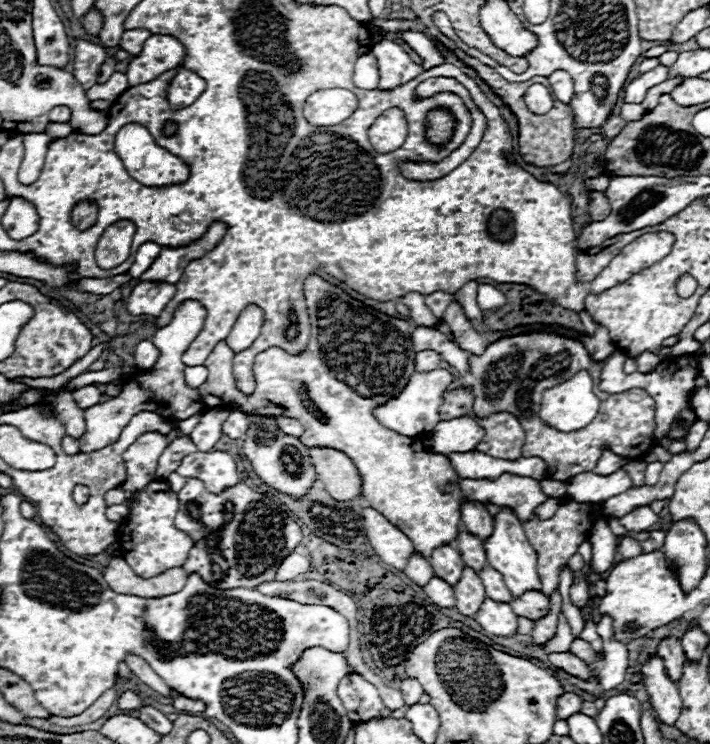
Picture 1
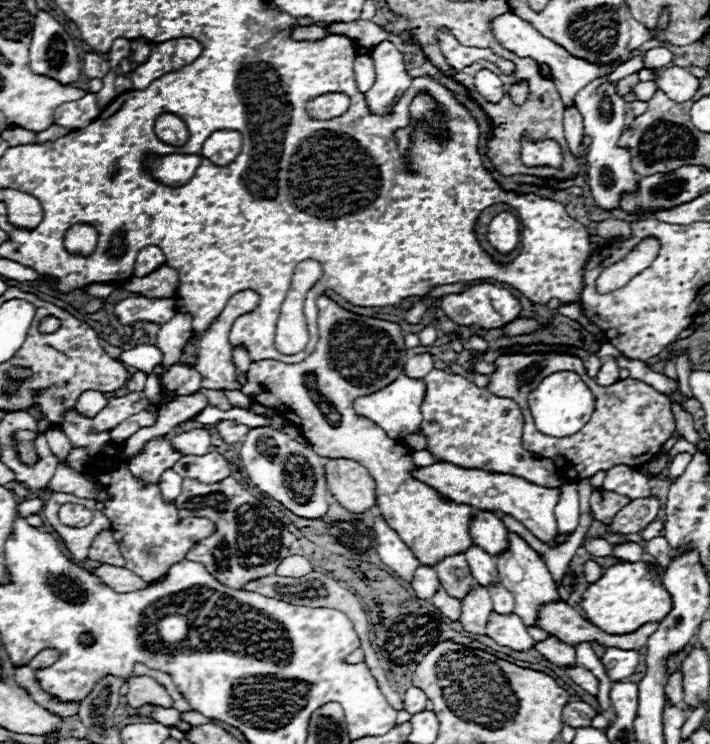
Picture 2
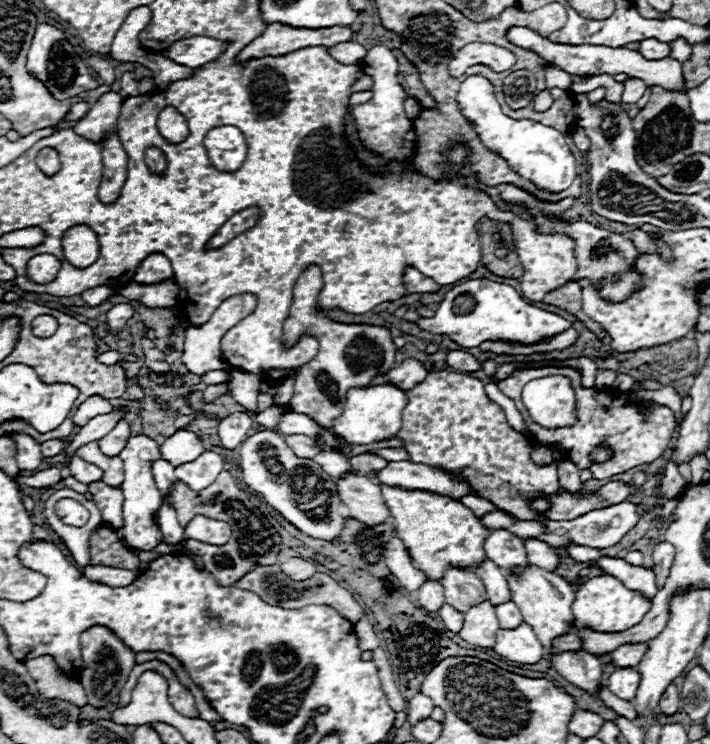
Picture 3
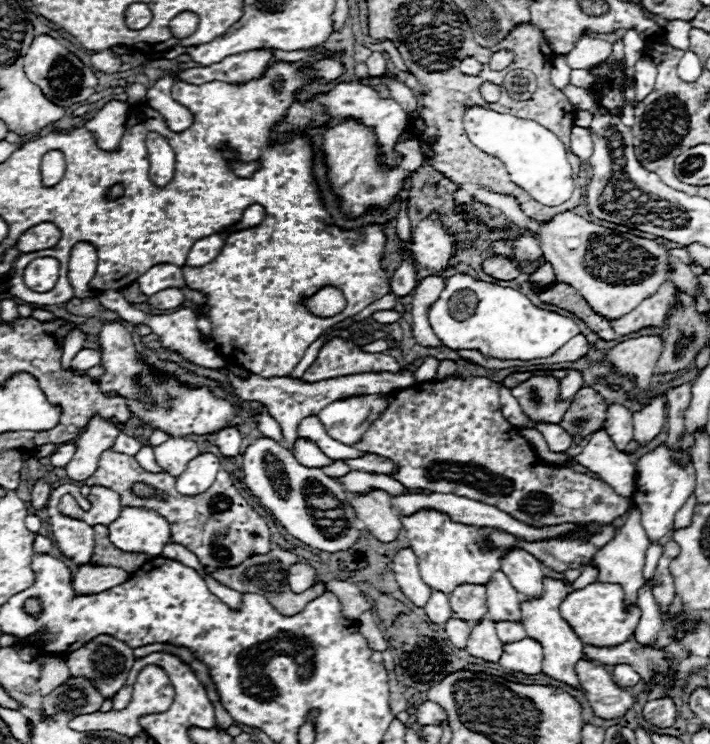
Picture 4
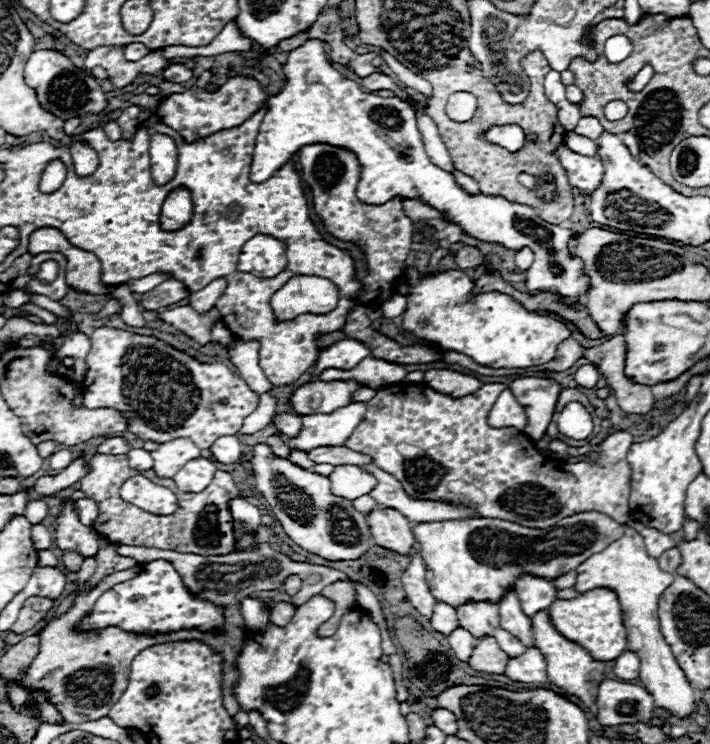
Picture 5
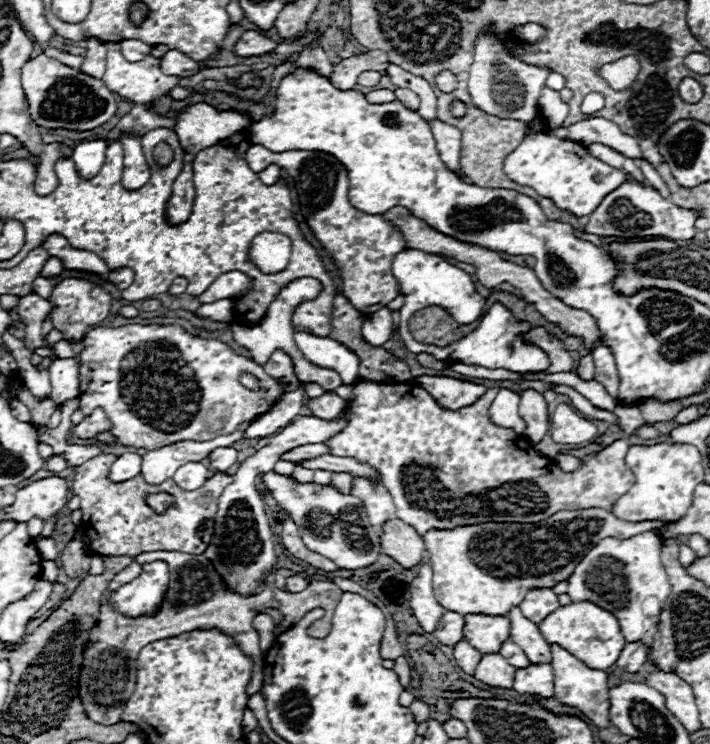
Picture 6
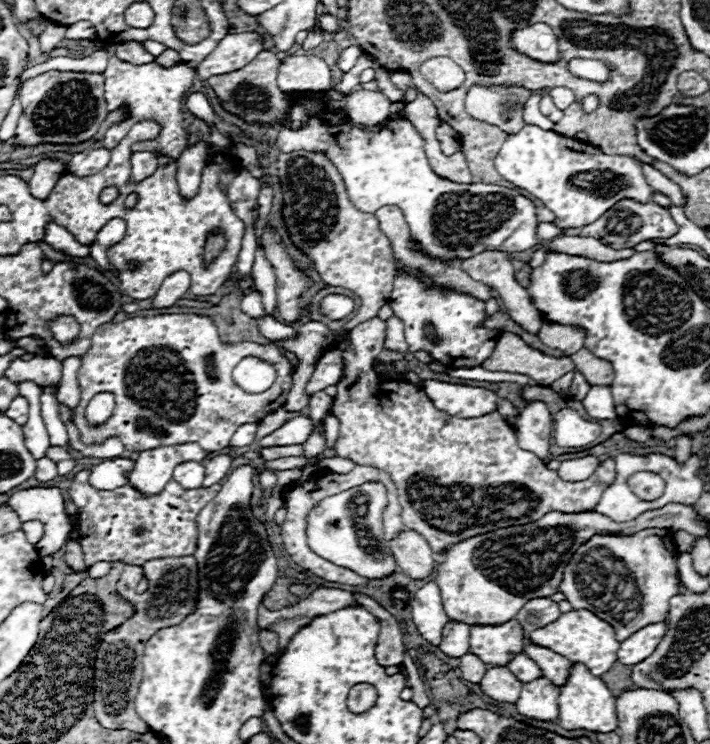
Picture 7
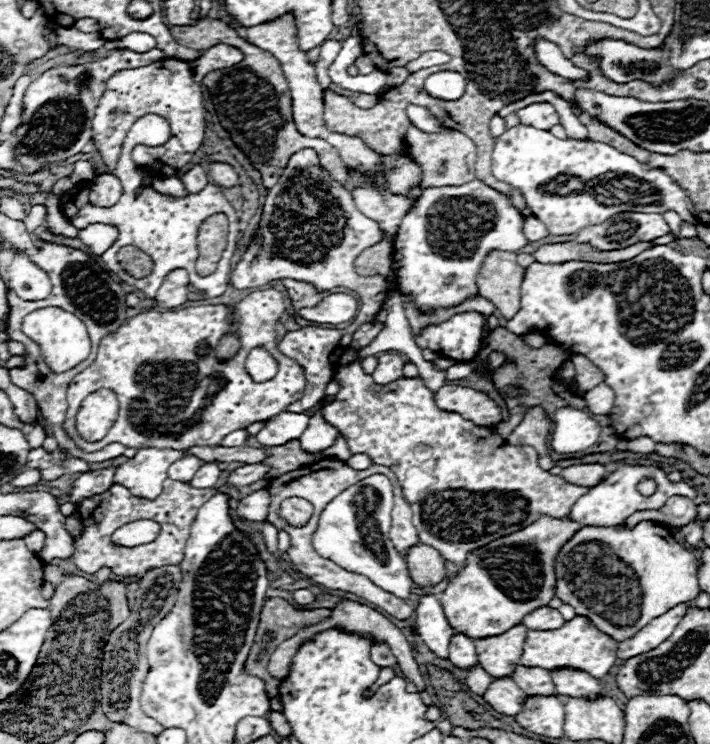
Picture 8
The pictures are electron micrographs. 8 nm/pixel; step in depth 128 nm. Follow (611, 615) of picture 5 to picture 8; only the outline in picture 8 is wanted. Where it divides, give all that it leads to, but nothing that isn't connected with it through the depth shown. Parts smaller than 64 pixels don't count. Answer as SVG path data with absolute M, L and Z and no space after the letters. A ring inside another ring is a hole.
M574 616L562 628L556 630L530 630L524 642L524 652L520 656L520 664L526 668L544 668L544 670L560 670L572 668L582 670L594 678L602 678L610 672L616 662L618 642L610 636L602 634L586 616Z

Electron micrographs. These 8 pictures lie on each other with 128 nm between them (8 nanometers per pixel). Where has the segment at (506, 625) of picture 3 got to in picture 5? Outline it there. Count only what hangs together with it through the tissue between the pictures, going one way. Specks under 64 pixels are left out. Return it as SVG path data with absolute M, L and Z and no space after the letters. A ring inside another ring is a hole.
M496 628L494 636L496 636L496 642L500 644L500 648L502 648L510 658L522 656L522 654L526 652L526 648L520 644L520 640L516 640L510 632L504 632L502 628Z

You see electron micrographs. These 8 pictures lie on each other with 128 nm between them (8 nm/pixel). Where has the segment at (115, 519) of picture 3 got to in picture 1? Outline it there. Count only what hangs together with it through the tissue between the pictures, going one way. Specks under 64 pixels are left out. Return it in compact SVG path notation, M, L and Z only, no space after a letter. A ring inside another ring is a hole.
M150 482L144 490L140 490L134 498L126 502L128 516L118 526L118 544L122 558L130 564L130 568L140 578L152 578L168 568L182 566L188 558L188 550L192 548L194 540L190 534L178 530L174 526L174 516L178 512L178 496L166 488L164 482Z

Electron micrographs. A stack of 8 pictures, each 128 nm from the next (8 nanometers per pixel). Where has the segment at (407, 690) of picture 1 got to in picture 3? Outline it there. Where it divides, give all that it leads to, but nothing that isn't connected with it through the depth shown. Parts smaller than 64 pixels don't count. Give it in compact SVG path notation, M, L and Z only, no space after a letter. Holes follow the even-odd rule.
M416 694L416 696L410 700L408 710L406 710L406 712L408 712L408 722L410 722L410 724L418 724L420 720L430 718L432 708L434 708L434 704L432 704L432 700L430 700L428 696Z

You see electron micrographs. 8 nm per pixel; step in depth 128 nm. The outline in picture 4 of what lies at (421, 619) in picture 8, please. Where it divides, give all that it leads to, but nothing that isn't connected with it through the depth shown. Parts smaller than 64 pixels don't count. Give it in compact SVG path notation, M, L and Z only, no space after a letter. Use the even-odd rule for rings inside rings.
M404 548L394 558L394 574L400 590L420 608L426 606L428 598L432 596L432 588L424 584L418 572L418 558L410 548Z

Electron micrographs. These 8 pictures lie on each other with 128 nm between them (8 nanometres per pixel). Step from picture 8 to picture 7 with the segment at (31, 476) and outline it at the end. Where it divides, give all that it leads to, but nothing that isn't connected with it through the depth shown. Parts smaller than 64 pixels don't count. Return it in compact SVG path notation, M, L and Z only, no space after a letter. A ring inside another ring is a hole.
M40 458L36 460L36 472L34 472L34 478L38 482L48 482L52 478L56 478L56 464L48 458Z

